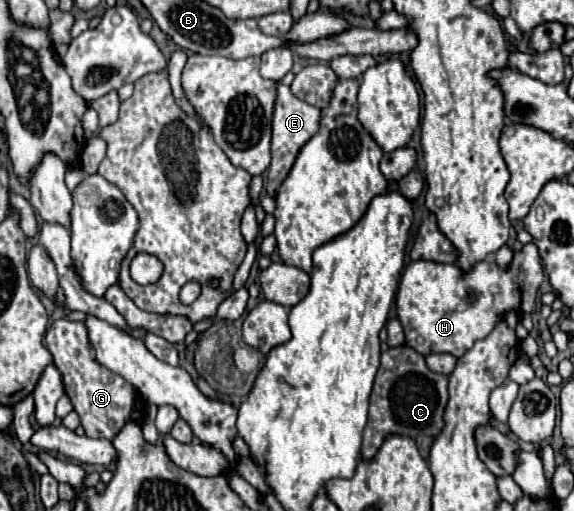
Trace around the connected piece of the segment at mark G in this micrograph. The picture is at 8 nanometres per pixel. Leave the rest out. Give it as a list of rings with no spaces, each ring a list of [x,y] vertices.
[[[67,317],[57,319],[47,329],[45,341],[47,341],[47,349],[53,355],[55,367],[63,375],[65,393],[71,399],[87,437],[113,439],[127,419],[139,419],[139,411],[135,409],[133,385],[93,359],[89,349],[87,325],[83,321],[71,321]]]

